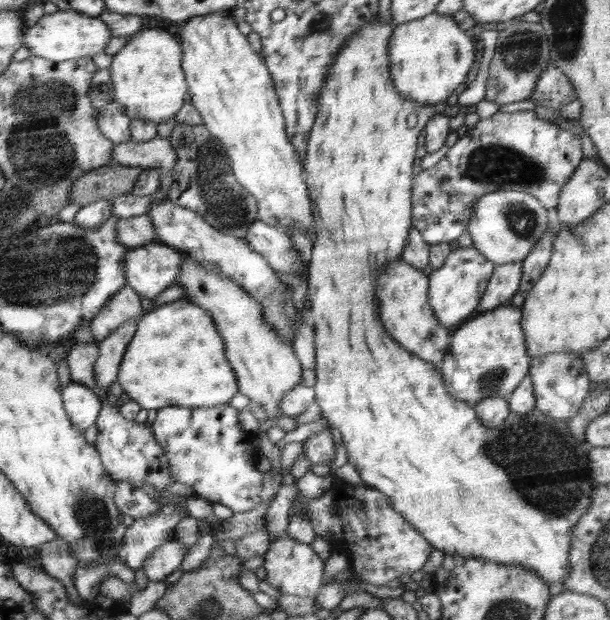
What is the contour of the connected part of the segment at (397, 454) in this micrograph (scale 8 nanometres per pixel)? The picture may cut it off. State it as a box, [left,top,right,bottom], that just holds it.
[304,16,594,584]

